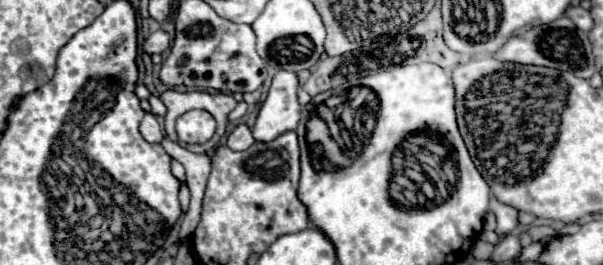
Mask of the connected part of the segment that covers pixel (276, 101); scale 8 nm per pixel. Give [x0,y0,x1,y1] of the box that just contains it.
[253,71,301,141]

